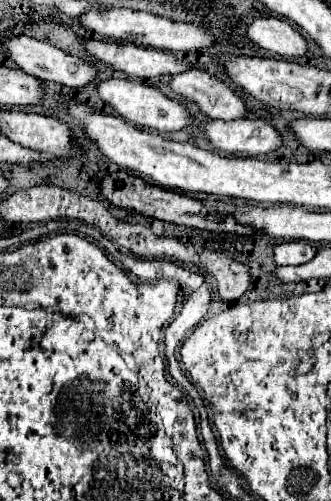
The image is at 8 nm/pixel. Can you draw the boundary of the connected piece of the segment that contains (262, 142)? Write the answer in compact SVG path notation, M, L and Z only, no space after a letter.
M210 119L202 125L202 133L224 155L258 157L282 147L282 135L264 119Z

